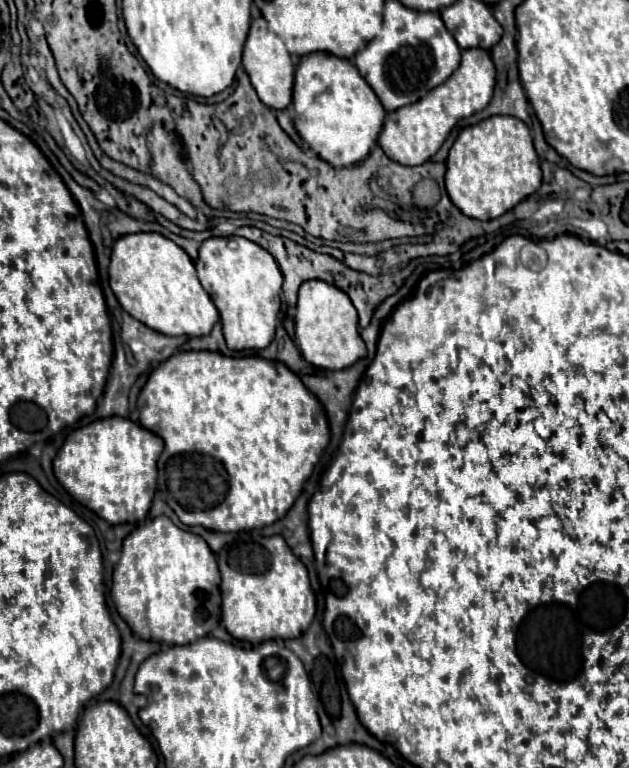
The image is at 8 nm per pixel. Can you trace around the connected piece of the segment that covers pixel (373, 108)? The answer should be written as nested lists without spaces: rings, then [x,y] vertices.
[[[320,52],[300,58],[294,76],[292,104],[294,104],[294,126],[300,138],[310,146],[310,150],[314,150],[322,160],[326,160],[334,168],[346,168],[362,162],[376,144],[386,116],[386,110],[378,102],[378,96],[374,94],[374,90],[370,90],[370,86],[366,86],[366,80],[358,74],[358,68],[352,62]]]

